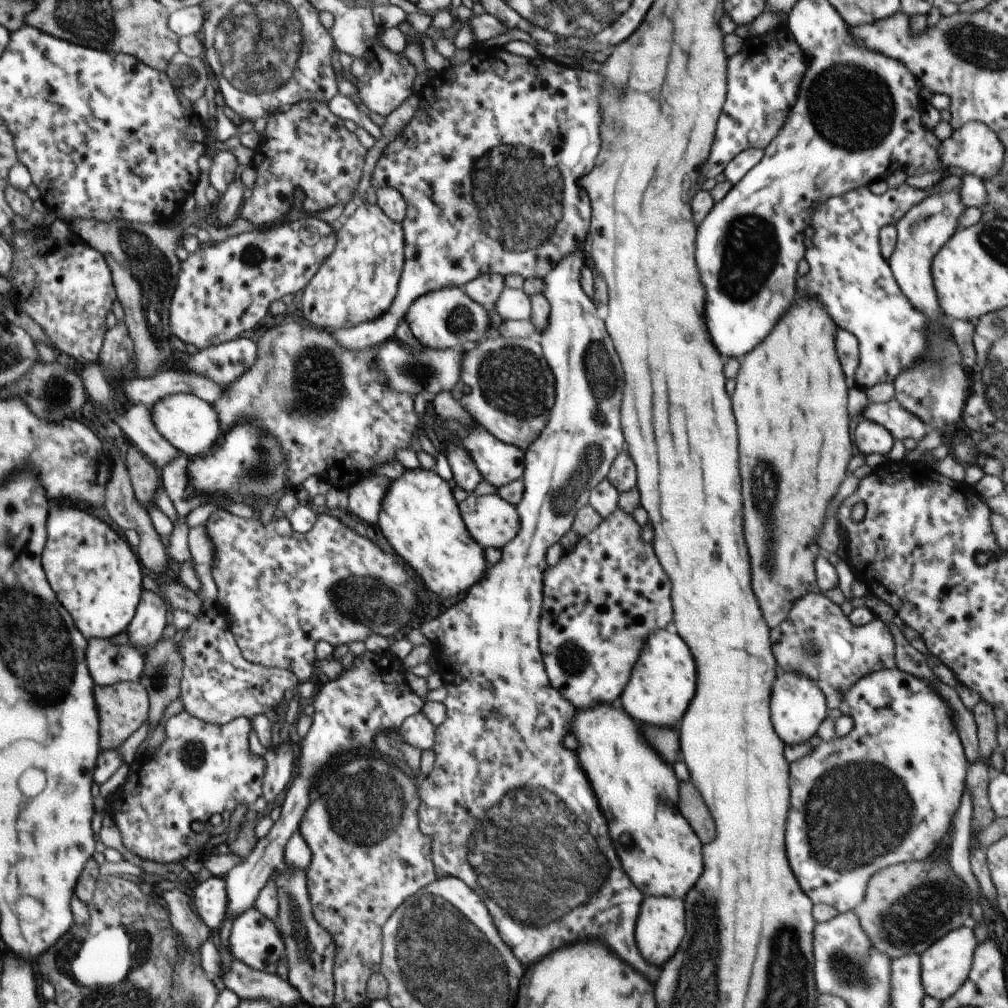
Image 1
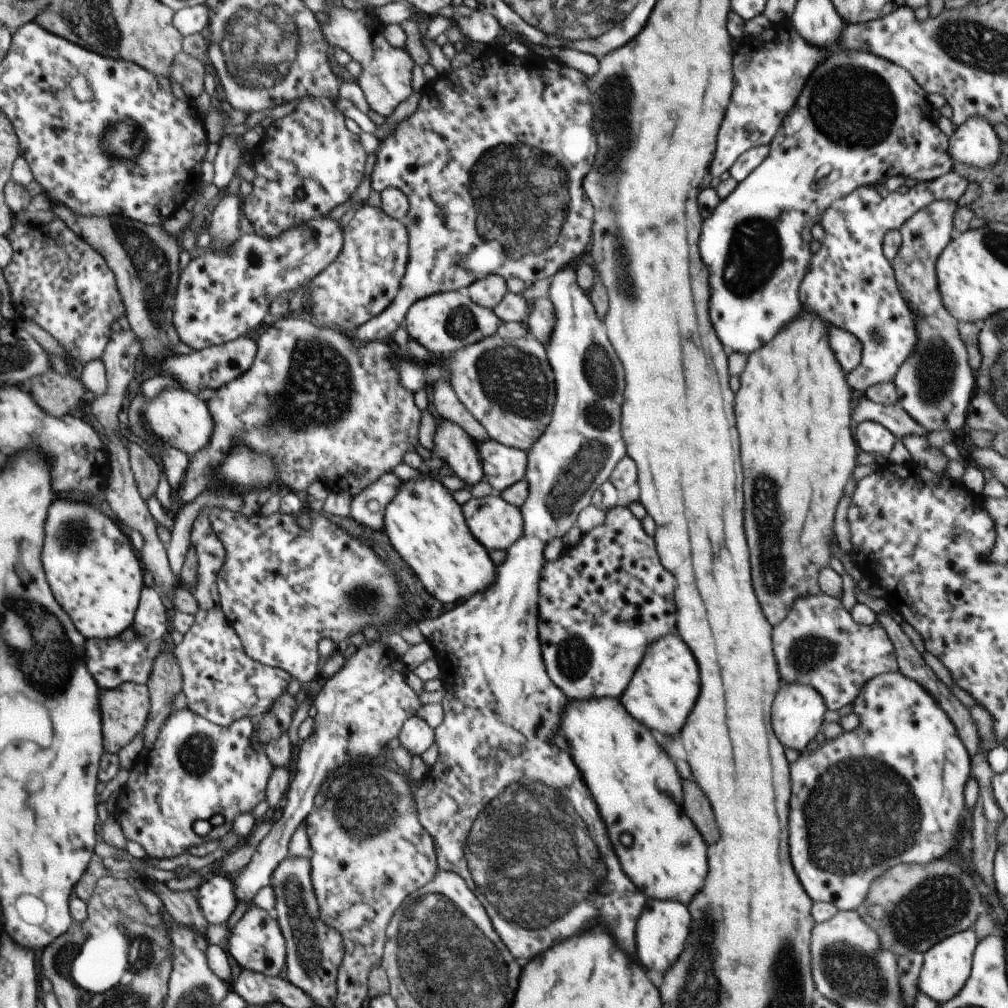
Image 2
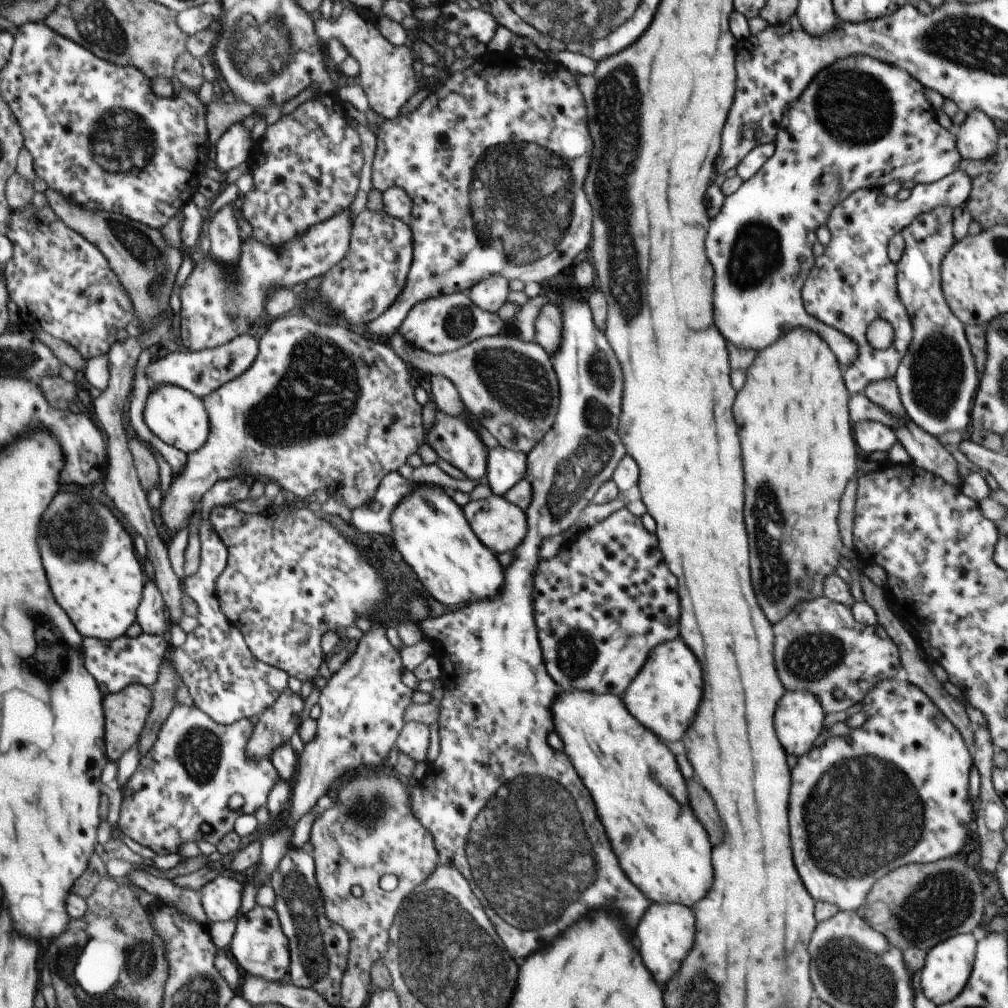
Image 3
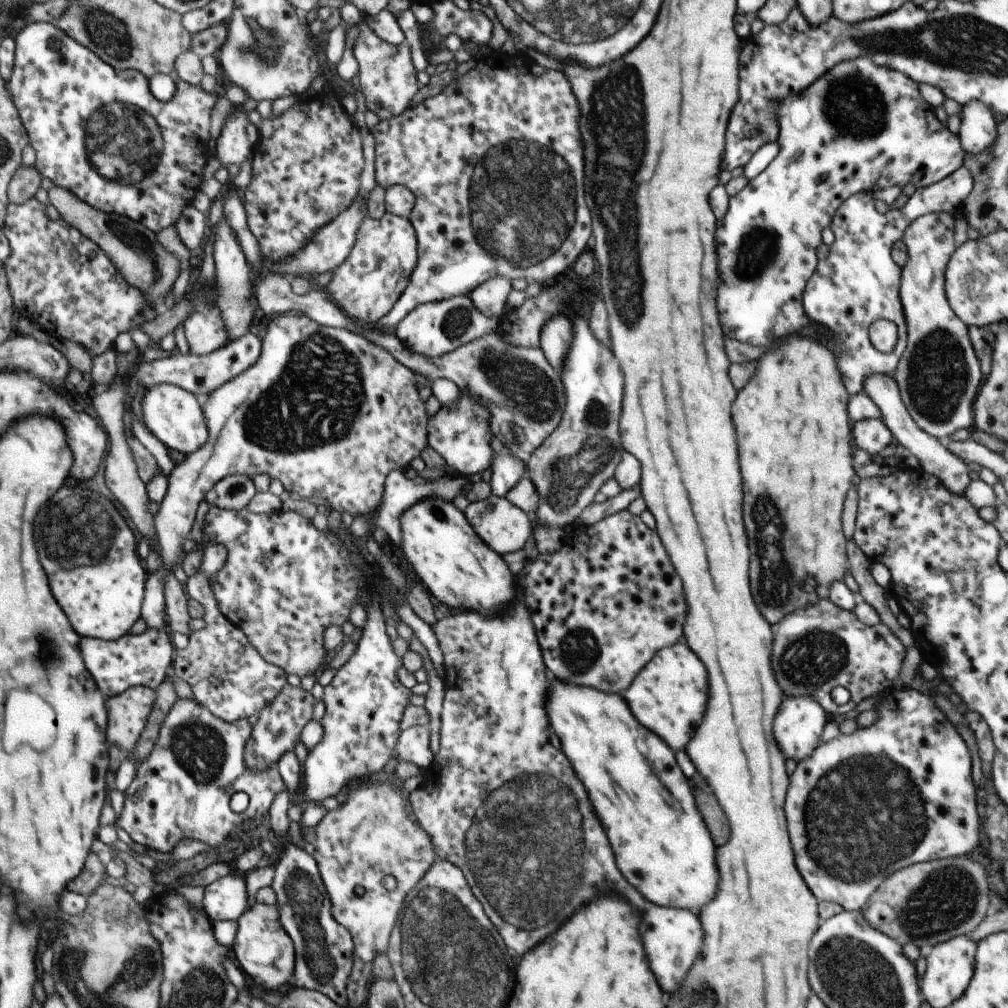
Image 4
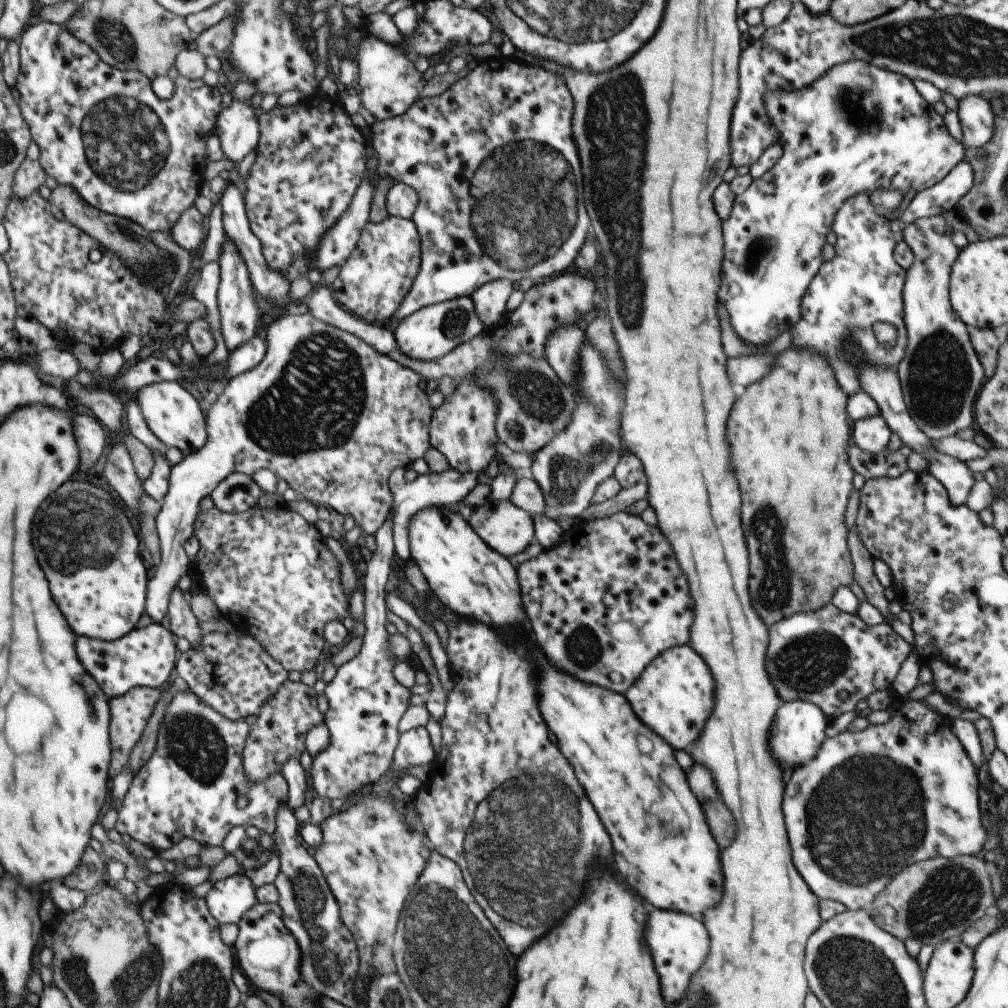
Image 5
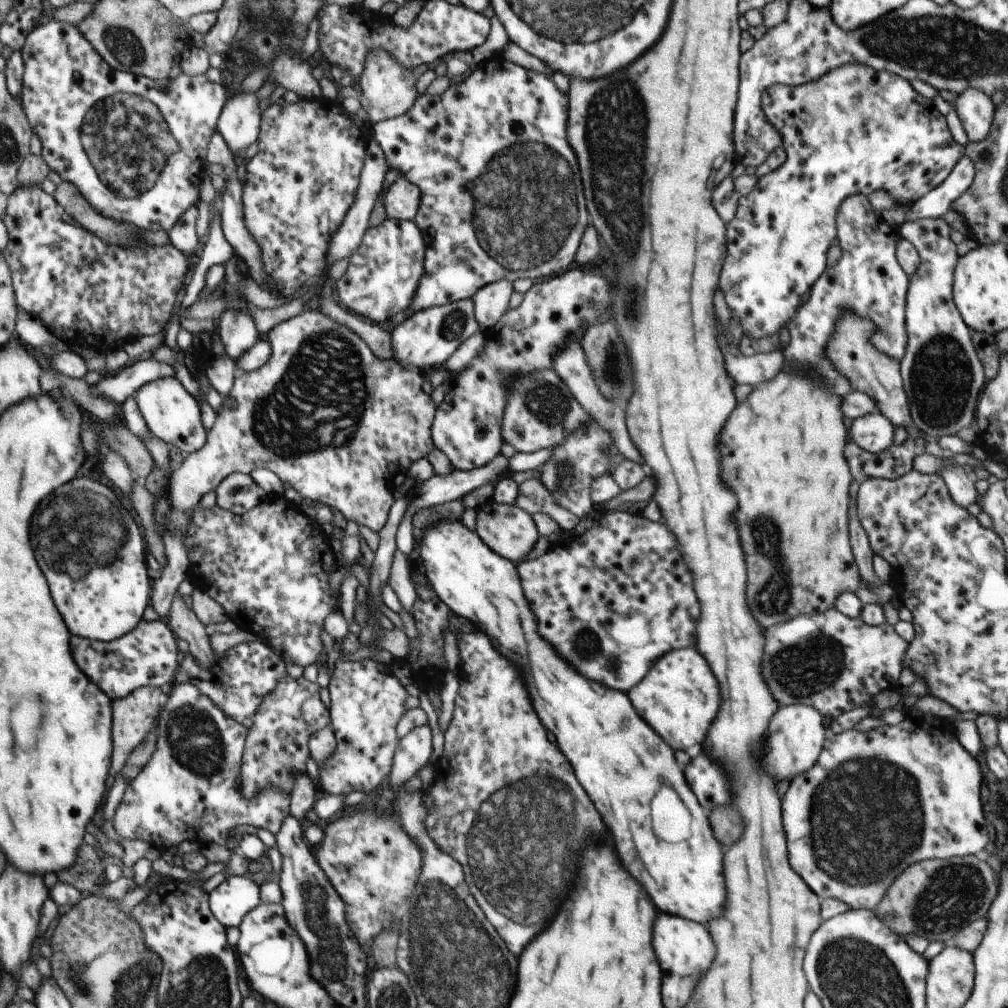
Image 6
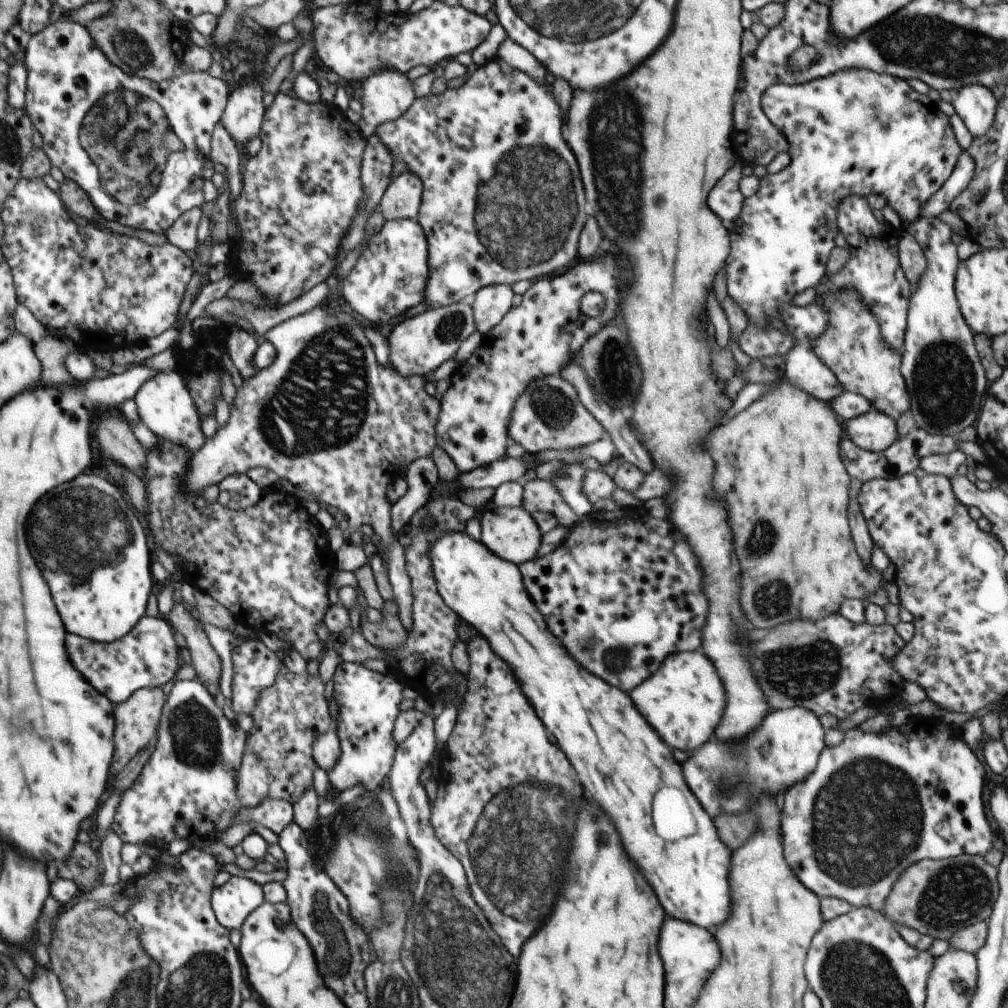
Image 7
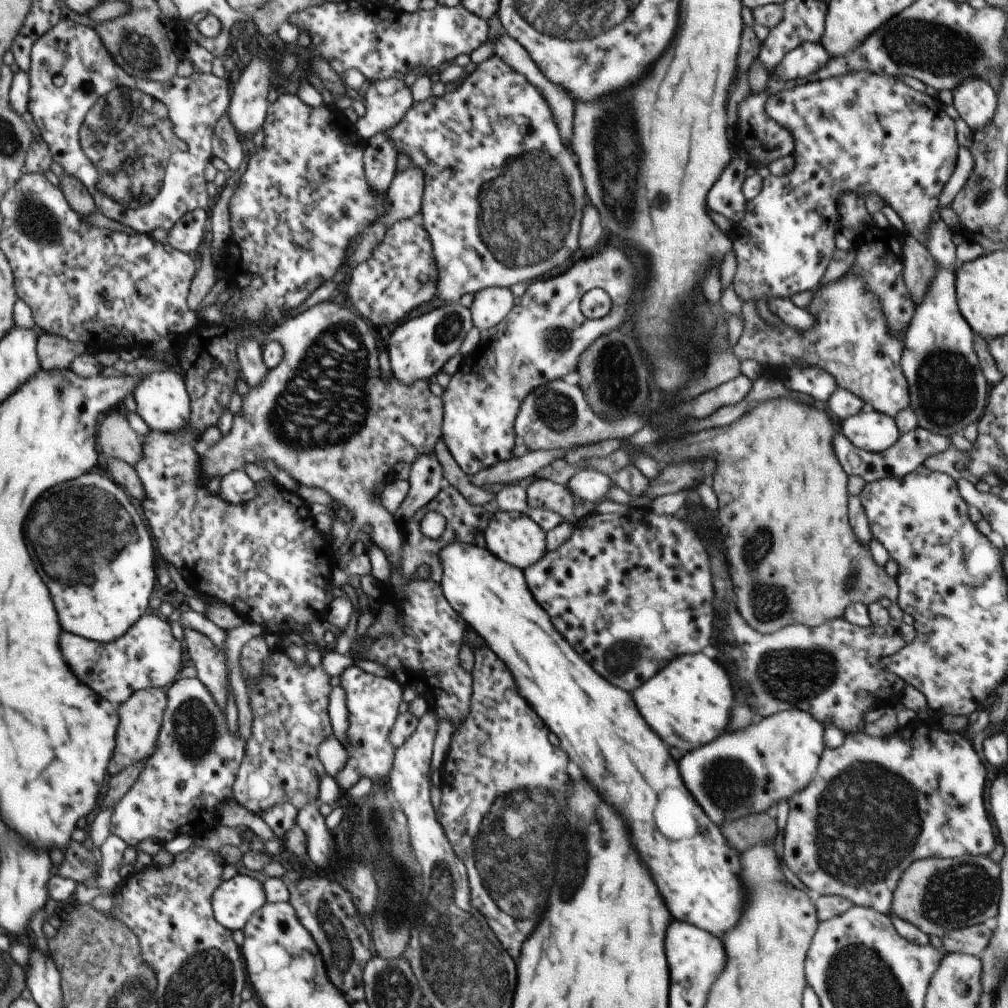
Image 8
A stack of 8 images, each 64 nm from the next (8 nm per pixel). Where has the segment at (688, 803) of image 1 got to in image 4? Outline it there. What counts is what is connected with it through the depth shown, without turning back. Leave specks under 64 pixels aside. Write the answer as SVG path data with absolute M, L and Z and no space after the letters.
M698 786L696 788L696 804L698 804L698 810L700 810L700 814L702 814L708 830L710 830L710 834L712 834L714 844L716 846L726 844L730 830L728 830L726 816L722 812L722 808L718 806L716 798L712 794L708 794L702 786Z

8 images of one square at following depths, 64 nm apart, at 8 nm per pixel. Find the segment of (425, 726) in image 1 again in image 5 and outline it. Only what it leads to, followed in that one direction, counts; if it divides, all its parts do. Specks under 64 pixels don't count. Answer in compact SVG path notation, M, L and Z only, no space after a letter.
M426 727L413 728L401 734L393 754L394 774L391 784L398 781L399 776L402 776L412 766L432 764L435 755L436 752L434 752Z

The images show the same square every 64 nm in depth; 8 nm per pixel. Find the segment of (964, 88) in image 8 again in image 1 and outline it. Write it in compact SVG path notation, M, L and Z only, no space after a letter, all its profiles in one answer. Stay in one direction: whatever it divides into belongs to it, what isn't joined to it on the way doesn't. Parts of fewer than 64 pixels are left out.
M972 121L955 129L948 138L942 141L938 148L938 158L944 164L945 170L950 166L956 166L962 168L967 174L986 180L986 178L994 178L1000 172L1002 160L1005 159L1005 150L998 135L986 124Z

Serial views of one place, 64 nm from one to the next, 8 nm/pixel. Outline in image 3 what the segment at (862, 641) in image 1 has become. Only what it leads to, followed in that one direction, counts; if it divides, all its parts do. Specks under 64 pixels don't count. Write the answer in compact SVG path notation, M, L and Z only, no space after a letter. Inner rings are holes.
M826 596L798 603L784 620L778 621L774 626L774 658L782 684L788 690L810 692L817 696L825 713L843 712L861 702L880 680L894 680L903 675L898 644L888 636L886 629L879 624L862 625L854 620L851 607L834 602ZM834 690L842 690L844 698L834 698Z

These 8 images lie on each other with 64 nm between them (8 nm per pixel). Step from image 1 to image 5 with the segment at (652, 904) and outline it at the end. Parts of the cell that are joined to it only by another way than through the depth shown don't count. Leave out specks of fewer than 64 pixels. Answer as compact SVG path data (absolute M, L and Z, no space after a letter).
M650 905L648 908L648 926L646 934L652 942L646 942L650 948L650 954L654 958L656 972L660 976L662 996L666 1002L676 1002L686 992L690 976L702 966L706 954L708 954L708 932L702 922L698 922L693 916L685 912L674 910L660 910Z

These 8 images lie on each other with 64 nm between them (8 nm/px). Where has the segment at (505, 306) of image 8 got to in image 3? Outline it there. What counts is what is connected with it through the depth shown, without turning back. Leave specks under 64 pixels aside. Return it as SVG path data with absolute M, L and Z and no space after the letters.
M494 275L479 282L466 293L478 308L497 313L506 304L506 298L510 293L508 283L509 280L506 277Z

